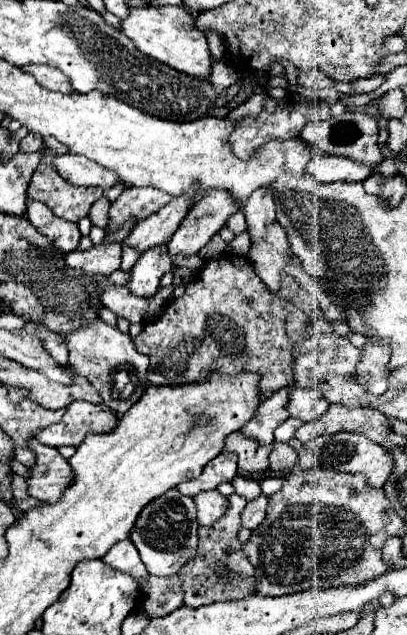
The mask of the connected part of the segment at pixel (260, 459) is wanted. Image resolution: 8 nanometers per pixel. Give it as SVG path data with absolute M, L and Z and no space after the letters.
M233 432L227 436L225 450L235 452L239 456L239 470L243 474L251 474L269 468L269 454L273 450L273 444L263 446L241 432Z

